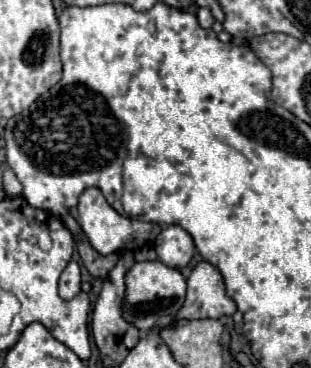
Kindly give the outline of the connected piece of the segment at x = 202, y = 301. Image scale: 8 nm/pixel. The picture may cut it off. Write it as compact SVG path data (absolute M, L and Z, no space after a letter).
M200 261L188 277L188 293L178 319L220 319L234 311L236 303L226 295L220 271L212 263Z

